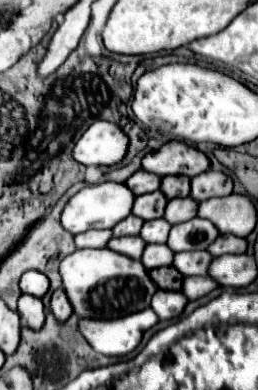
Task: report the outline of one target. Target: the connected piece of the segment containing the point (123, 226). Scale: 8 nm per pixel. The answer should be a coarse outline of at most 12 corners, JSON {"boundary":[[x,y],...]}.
{"boundary":[[127,216],[111,232],[117,236],[137,236],[143,220]]}

